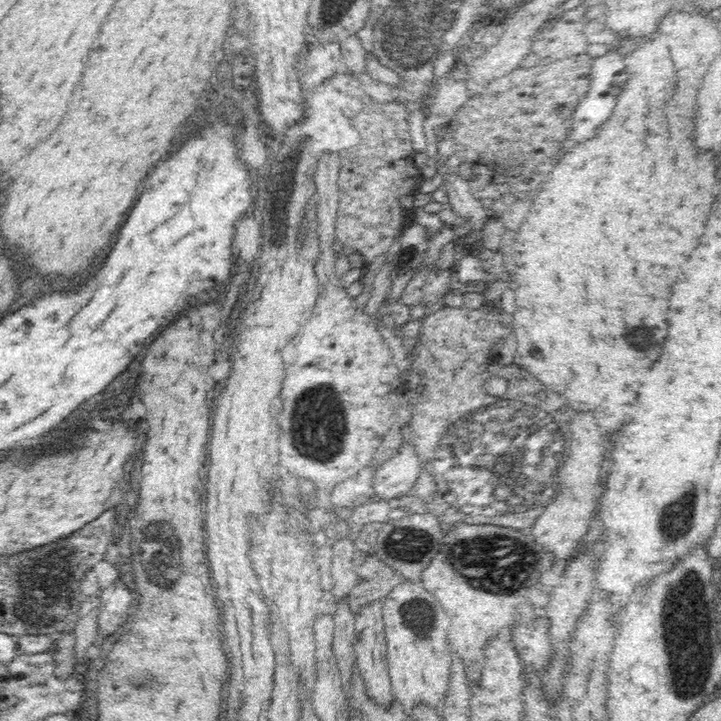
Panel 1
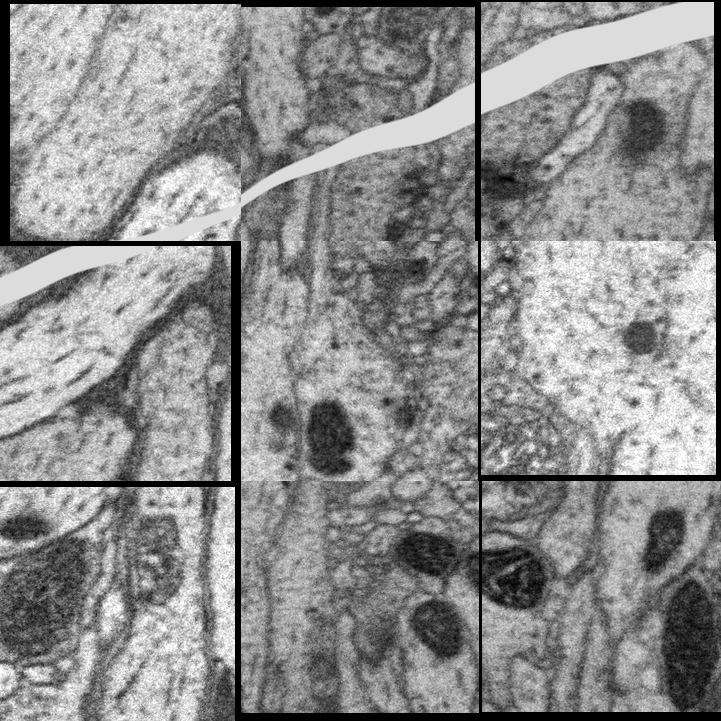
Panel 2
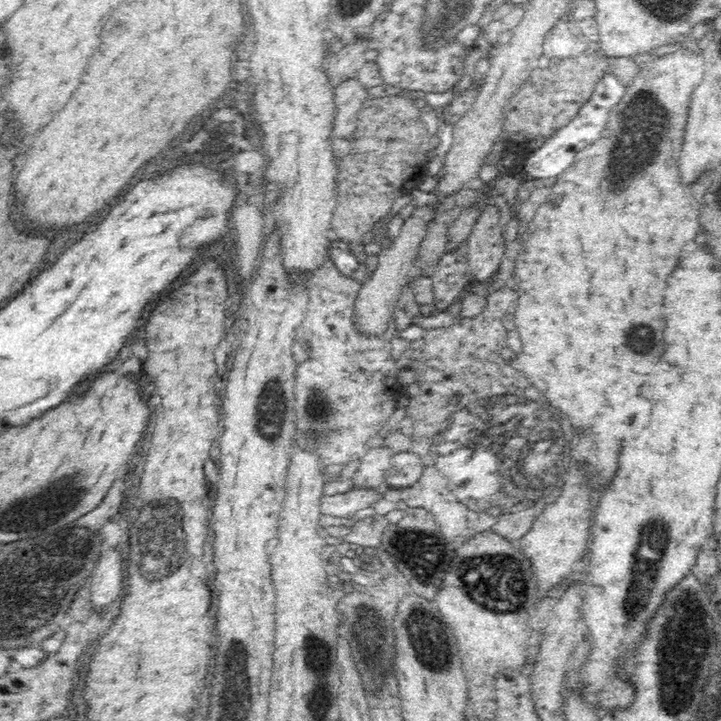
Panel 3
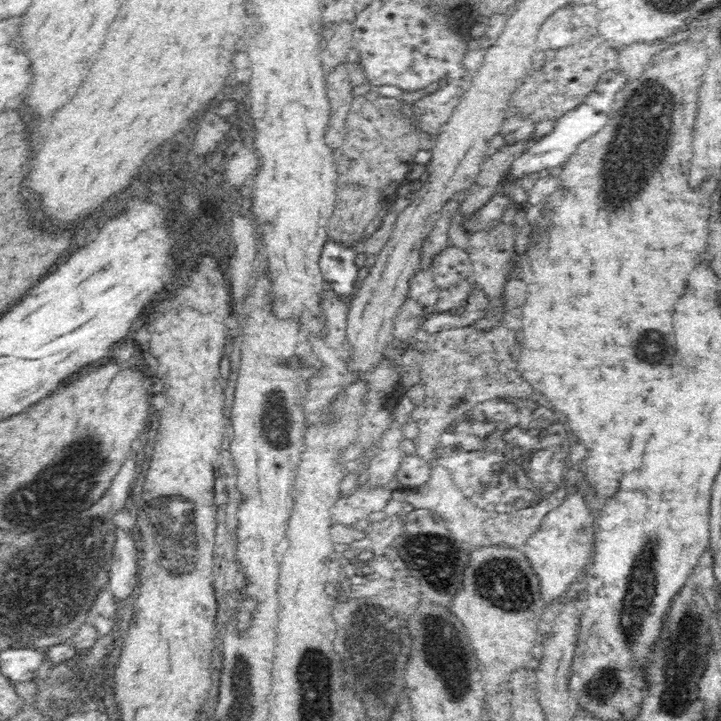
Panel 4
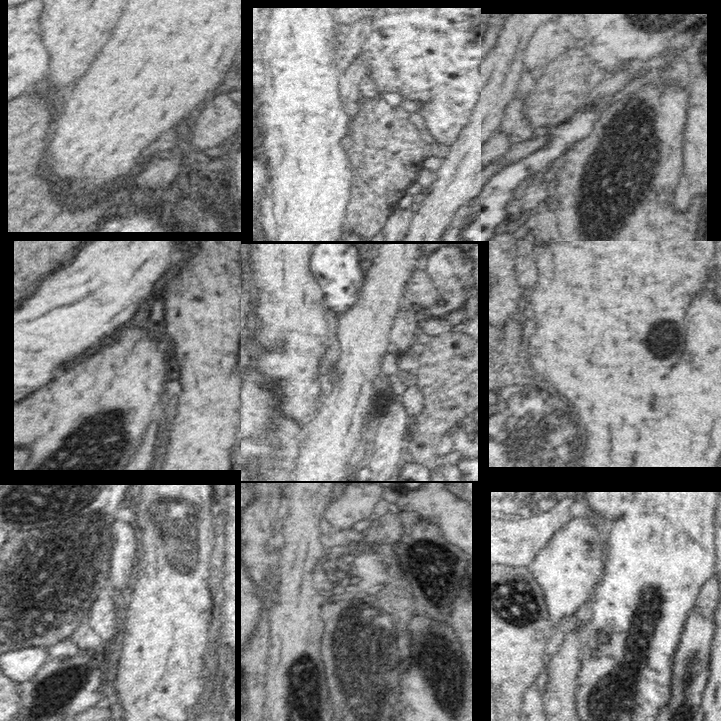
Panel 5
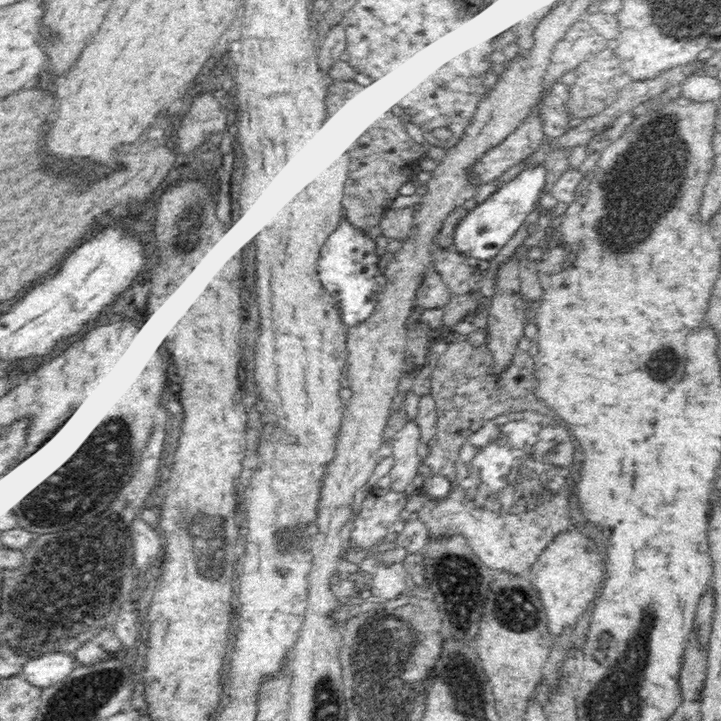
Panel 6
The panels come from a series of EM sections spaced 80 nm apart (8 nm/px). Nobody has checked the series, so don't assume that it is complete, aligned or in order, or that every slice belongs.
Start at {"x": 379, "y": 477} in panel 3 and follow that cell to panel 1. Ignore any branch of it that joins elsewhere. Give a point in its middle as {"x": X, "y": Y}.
{"x": 358, "y": 490}

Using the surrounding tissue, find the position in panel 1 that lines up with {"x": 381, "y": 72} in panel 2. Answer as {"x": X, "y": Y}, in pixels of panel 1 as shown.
{"x": 383, "y": 86}

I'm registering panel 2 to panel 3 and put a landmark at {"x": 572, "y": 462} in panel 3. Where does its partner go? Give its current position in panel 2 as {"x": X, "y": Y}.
{"x": 574, "y": 470}

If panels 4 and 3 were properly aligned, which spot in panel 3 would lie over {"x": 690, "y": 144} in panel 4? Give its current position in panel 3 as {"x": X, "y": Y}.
{"x": 683, "y": 155}

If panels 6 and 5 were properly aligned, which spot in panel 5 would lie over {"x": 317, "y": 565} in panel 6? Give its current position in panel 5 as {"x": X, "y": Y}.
{"x": 292, "y": 550}

